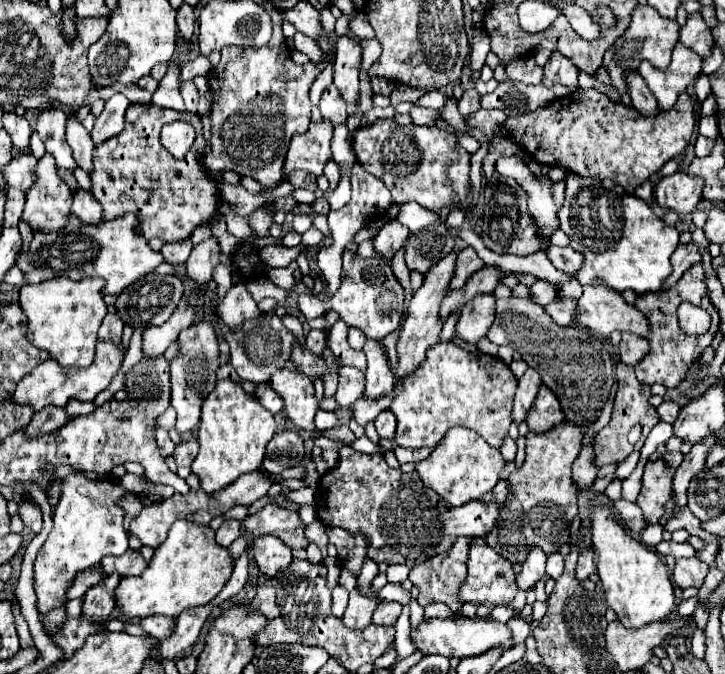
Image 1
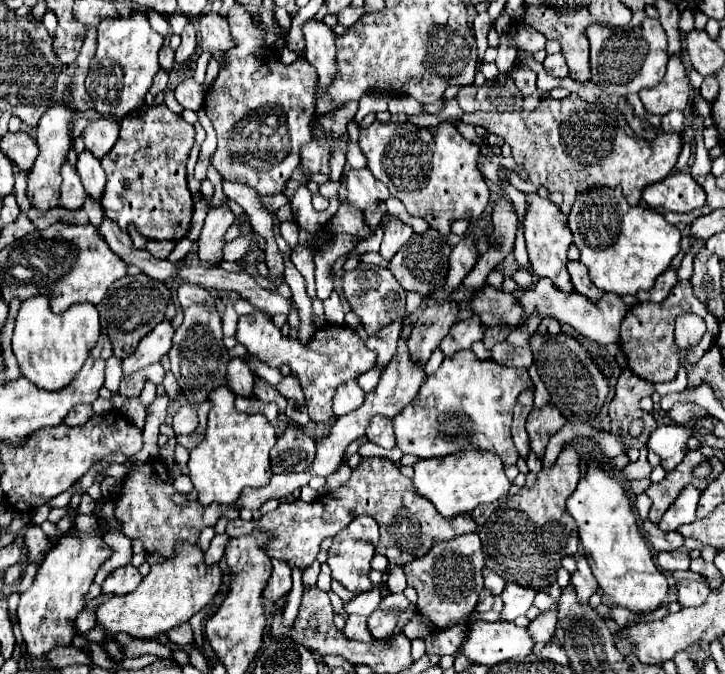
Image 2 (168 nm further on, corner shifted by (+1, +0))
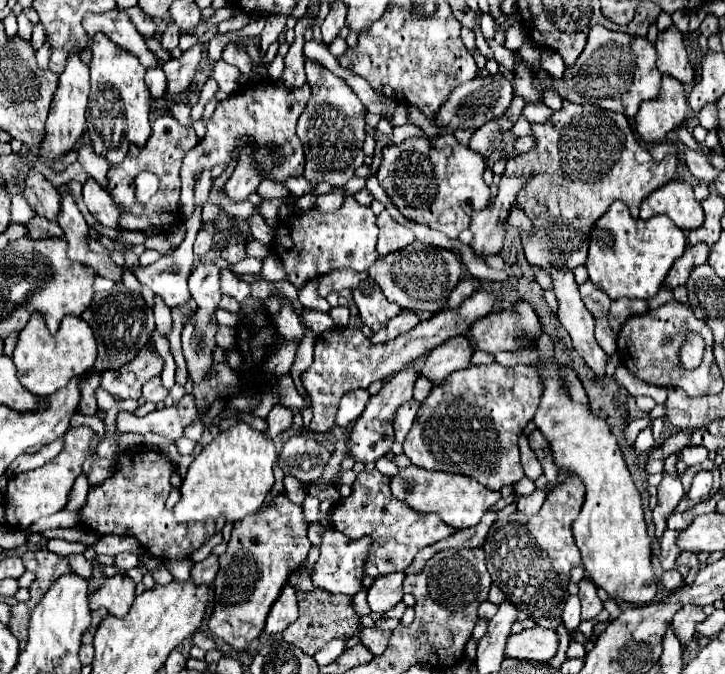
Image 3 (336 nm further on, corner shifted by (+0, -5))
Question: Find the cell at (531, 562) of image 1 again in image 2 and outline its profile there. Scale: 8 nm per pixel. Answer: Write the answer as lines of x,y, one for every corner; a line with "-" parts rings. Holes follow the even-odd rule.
507,584
505,590
501,592
501,600
503,600
503,610
501,610
501,620
513,622
517,616
525,614
535,598
535,590
517,586
517,584

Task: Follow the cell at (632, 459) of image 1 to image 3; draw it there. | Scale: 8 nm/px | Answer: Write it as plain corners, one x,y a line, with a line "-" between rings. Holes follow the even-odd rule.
664,471
664,479
658,485
658,507
654,507
654,523
656,523
656,537
660,539
664,529
666,529
666,517
672,513
672,509
678,505
682,499
684,489
680,483
680,477
668,475

